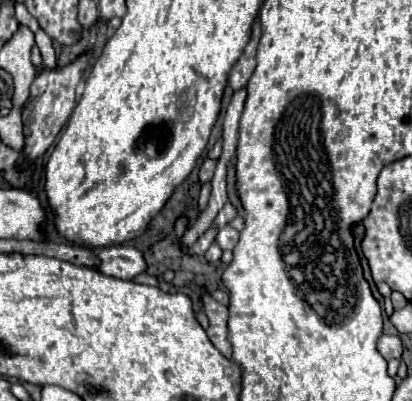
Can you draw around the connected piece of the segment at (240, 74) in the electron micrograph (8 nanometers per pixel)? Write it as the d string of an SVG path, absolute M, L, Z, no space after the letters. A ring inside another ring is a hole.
M256 18L254 24L252 24L252 34L250 34L250 42L244 46L238 62L234 64L234 68L230 70L230 86L232 90L236 91L238 88L244 88L248 78L252 76L254 68L256 68L256 46L258 46L258 40L260 40L260 20Z

